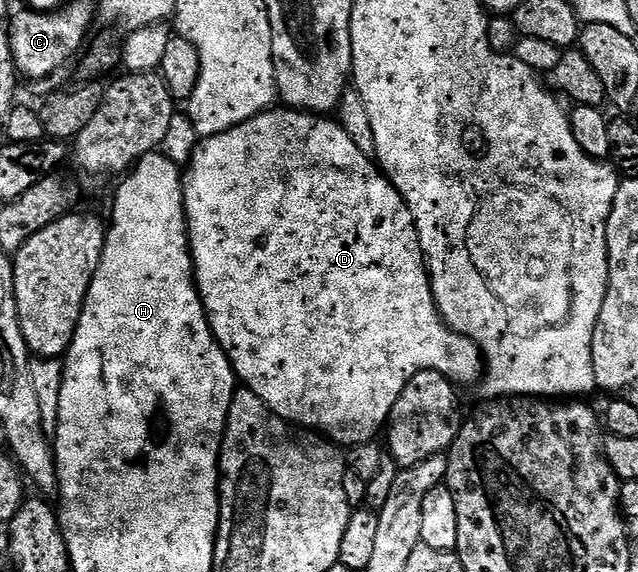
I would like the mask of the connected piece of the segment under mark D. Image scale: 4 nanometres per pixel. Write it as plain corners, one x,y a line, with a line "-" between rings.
270,110
268,112
261,112
255,118
243,122
231,130
223,130
214,136
206,136
200,141
201,145
193,152
193,161
189,164
189,172
187,168
187,171
184,173
183,183
185,185
185,220
189,224
189,250
193,253
193,275
197,281
197,293
201,296
201,301
205,307
205,313
209,319
211,330
215,334
219,346
227,354
227,358
233,367
233,373
236,374
238,381
240,381
244,387
250,388
255,394
259,394
259,398
263,398
263,402
273,413
279,418
288,420
289,423
294,426
312,430
332,440
333,443
338,446
368,444
376,441
378,439
377,431
379,431
380,428
382,431
382,429
388,425
389,415
395,406
395,402
399,398
399,394
403,394
407,382
411,382
411,378
417,372
435,371
439,374
443,374
458,385
476,385
483,375
481,347
471,338
460,336
458,332
452,332
452,330
445,325
445,320
439,314
437,303
433,297
431,282
429,281
429,269
425,267
425,255
421,249
419,234
417,233
417,227
413,221
411,210
407,206
407,202
401,197
401,192
395,190
393,183
387,179
385,173
381,171
380,167
374,163
371,157
367,154
363,154
363,150
353,141
349,131
336,119
330,118
325,114
314,114
311,112
302,112
300,110
281,110
285,112
277,111
278,110

